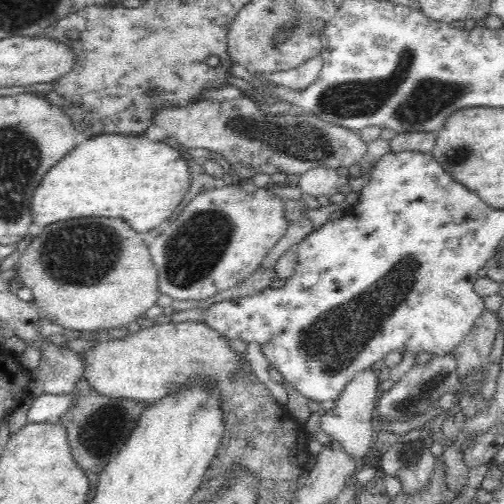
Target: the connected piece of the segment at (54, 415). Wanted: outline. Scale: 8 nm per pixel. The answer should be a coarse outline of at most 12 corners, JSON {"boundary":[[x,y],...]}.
{"boundary":[[43,394],[26,409],[29,423],[60,423],[76,396]]}

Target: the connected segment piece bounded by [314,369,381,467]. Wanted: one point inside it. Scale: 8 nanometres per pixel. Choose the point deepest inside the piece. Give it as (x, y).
(350, 422)

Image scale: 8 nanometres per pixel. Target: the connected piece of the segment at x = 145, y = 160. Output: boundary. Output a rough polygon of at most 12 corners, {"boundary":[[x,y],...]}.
{"boundary":[[98,134],[44,174],[30,213],[155,233],[193,189],[162,141]]}

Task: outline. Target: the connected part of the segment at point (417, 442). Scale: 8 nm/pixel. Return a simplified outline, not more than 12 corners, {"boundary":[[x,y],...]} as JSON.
{"boundary":[[428,432],[382,450],[378,473],[400,495],[421,493],[435,470]]}

